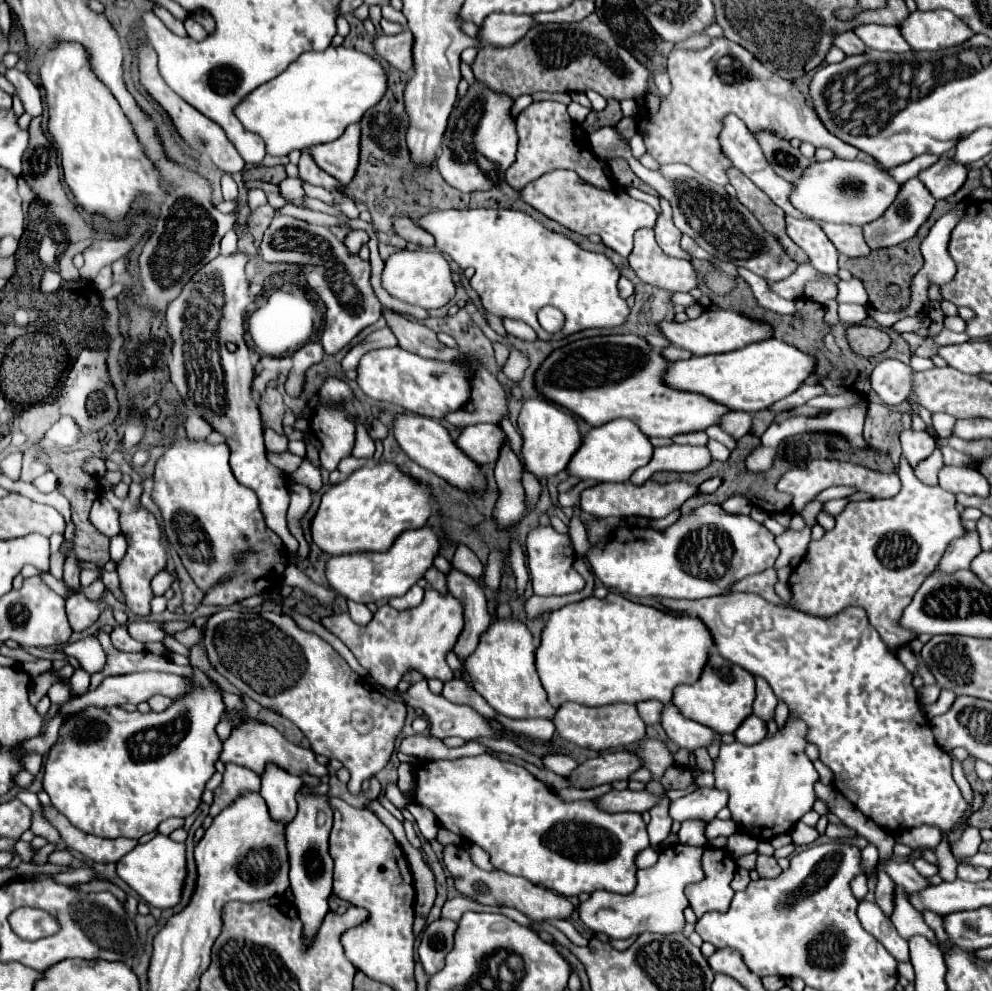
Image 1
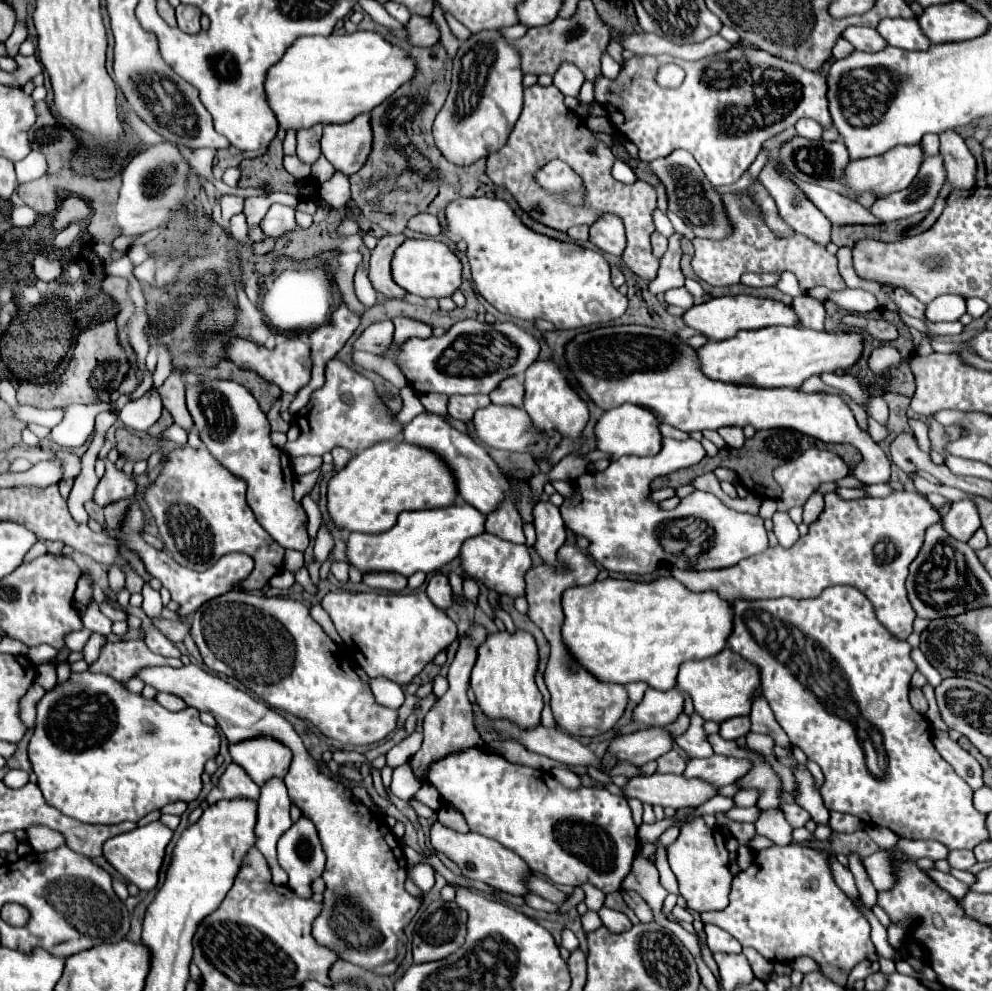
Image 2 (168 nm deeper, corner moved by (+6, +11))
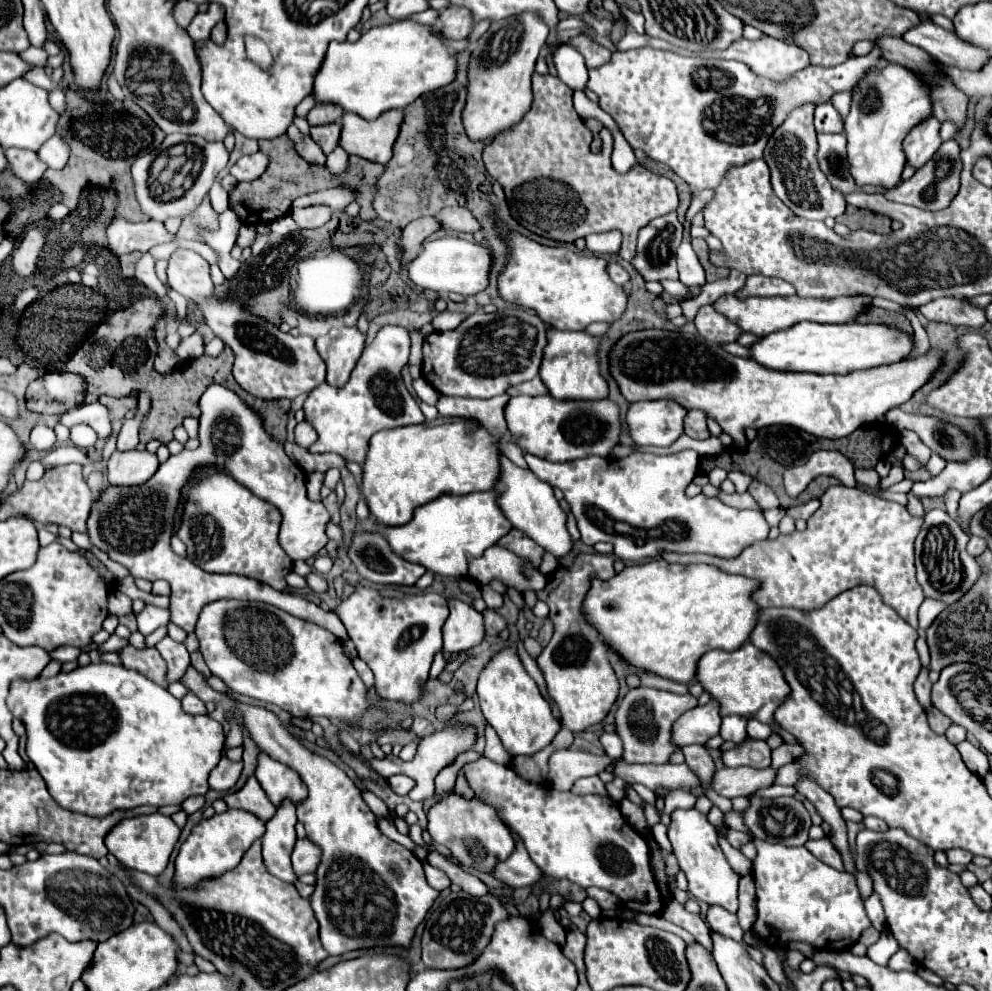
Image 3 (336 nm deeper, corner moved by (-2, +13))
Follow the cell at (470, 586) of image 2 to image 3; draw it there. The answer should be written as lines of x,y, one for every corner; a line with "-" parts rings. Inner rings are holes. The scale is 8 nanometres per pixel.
484,585
481,587
482,598
487,604
487,609
497,608
497,604
504,603
503,595
494,591
489,585

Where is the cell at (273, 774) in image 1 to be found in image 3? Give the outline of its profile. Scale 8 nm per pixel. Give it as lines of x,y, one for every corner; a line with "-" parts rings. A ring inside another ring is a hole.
286,799
286,803
280,803
276,815
266,823
266,833
262,837
262,855
268,871
288,883
298,881
290,865
290,853
296,841
296,821
296,807

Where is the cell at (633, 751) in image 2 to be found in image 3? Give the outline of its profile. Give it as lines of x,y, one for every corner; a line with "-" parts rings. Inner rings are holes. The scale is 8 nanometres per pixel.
710,701
704,707
694,707
686,711
674,725
672,725
672,745
684,747
684,745
704,745
710,737
714,737
720,731
720,715
718,715
718,703

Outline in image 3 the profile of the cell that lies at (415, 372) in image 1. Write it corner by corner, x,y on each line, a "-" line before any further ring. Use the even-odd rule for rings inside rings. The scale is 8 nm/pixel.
506,307
506,313
500,309
492,315
474,313
468,315
452,331
434,331
424,339
422,345
422,377
440,393
440,395
460,395
460,397
494,397
502,395
508,387
528,381
538,375
538,365
542,359
542,349
546,345
546,327
544,323
528,309

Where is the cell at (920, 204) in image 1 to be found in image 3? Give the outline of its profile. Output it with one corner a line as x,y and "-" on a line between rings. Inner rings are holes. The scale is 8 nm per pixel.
954,139
944,141
942,147
936,151
936,155
920,171
916,171
908,181
898,185
896,189
890,189
886,193
886,199
914,205
918,209
928,209
928,211
940,211
948,207
948,203
952,201
952,197
958,193
958,187
960,187
960,157
958,155
960,155
958,143

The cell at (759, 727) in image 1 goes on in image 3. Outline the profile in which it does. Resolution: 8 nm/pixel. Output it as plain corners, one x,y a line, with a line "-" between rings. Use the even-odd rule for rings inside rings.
730,715
722,719
722,727
720,727
720,735
726,741
734,741
734,743
742,743
748,735
746,735
746,717
738,717
738,715

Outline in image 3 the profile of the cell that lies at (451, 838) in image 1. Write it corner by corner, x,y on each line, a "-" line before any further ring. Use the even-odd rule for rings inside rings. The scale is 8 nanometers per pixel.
456,723
452,727
444,727
442,731
434,731
432,735
422,737
420,743
418,743
418,751
416,751
414,759
408,761
408,763
400,761
394,755
388,755
386,759
372,759
370,765
372,765
374,771
378,771
386,779
390,775
396,775
396,773
402,773
402,775
412,777
416,781
416,787
410,791
410,799
412,801
426,801
426,799
430,799
434,795
434,779
436,779
436,775
444,767
452,765
458,755
470,751
474,747
474,743
476,743
476,727
472,723

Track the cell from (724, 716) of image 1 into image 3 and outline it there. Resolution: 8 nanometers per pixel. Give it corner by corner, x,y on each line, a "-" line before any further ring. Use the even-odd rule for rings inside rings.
746,641
740,649
728,651
708,651
700,657
696,669
696,681
710,693
714,701
720,705
720,715
740,715
740,717
756,717
762,723
774,721
776,707
790,693
788,683
780,667
774,659
762,651
758,651
750,641

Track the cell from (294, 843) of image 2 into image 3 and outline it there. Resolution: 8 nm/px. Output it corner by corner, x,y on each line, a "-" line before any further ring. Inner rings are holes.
298,839
296,847
292,851
292,867
296,875
304,873
314,873
316,867
320,865
320,847
316,847
310,839

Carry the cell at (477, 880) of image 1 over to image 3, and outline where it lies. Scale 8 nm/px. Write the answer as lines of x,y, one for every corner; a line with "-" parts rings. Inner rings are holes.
456,793
446,795
428,811
428,833
436,845
446,847
466,869
480,873
492,873
492,867
508,859
516,847
510,831
496,819
496,811
492,807
480,803
476,797
464,799

